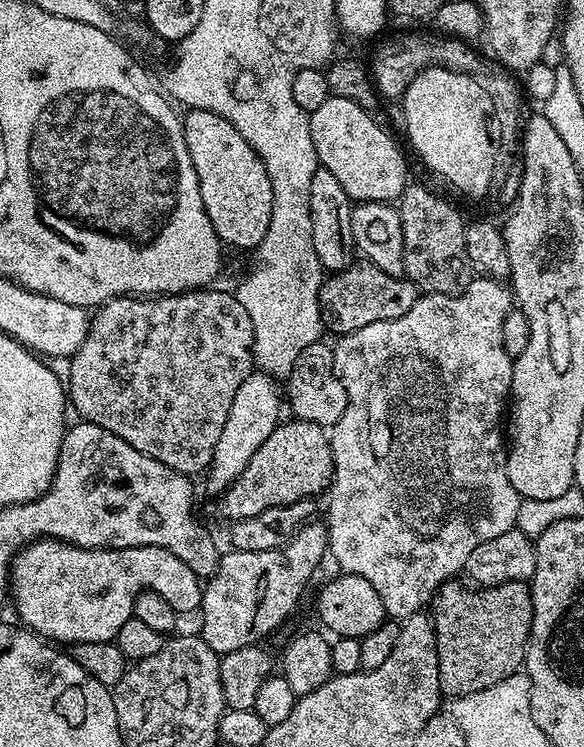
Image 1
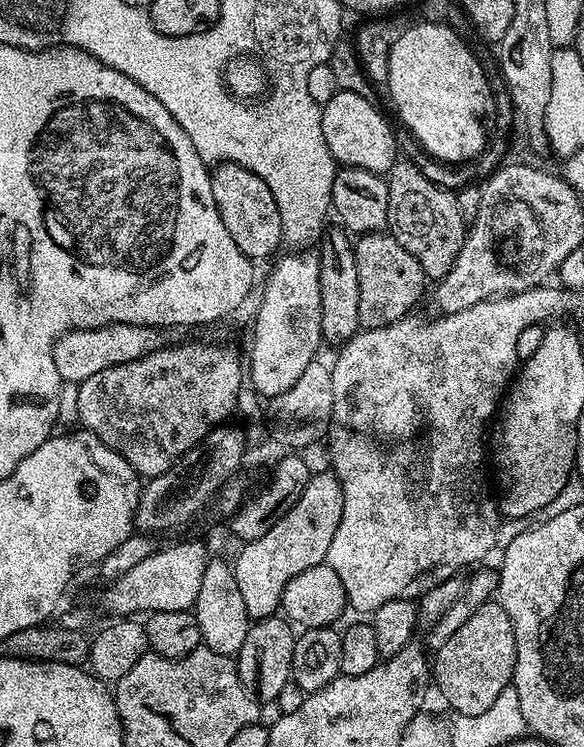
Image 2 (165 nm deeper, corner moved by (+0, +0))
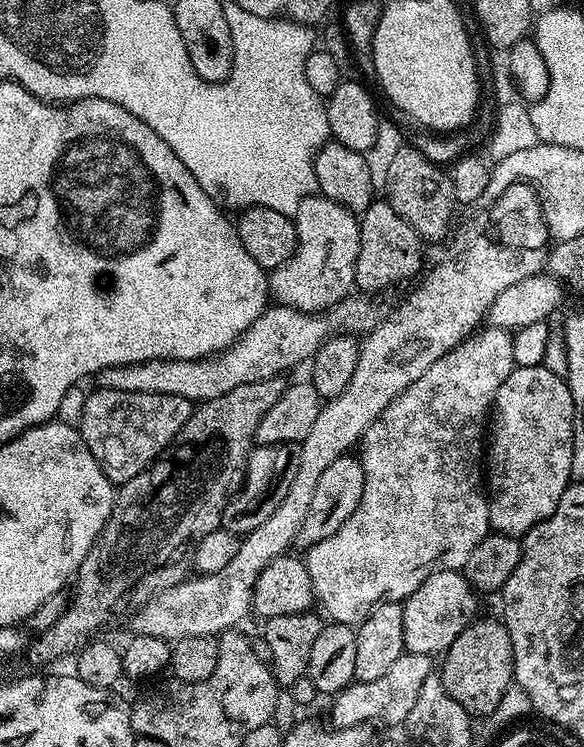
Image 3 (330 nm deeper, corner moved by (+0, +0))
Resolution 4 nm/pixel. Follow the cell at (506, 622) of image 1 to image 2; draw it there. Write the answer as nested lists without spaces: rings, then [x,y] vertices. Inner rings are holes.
[[[499,602],[483,604],[470,618],[447,640],[446,646],[435,649],[430,672],[434,677],[434,688],[444,695],[444,700],[453,708],[456,716],[482,714],[512,684],[512,675],[516,669],[516,643],[514,626],[510,626],[510,614],[502,610]]]

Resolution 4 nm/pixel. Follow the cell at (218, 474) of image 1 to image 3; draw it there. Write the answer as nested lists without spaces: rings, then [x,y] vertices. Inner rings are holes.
[[[319,194],[308,196],[295,214],[296,249],[280,268],[270,272],[270,292],[280,306],[319,314],[342,302],[356,288],[356,263],[360,245],[357,213]]]

